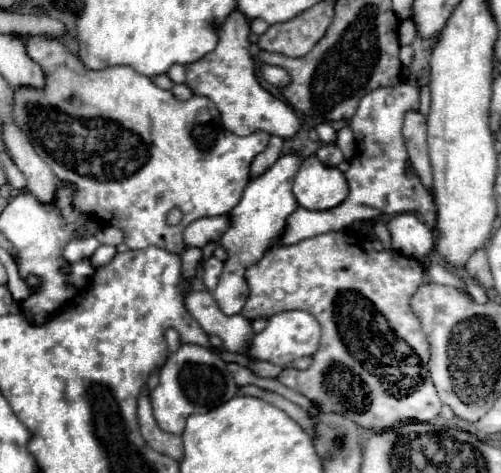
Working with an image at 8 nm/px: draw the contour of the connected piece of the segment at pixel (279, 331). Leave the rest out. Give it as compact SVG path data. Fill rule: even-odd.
M287 310L287 312L273 314L269 318L267 328L253 338L247 354L257 360L285 366L291 360L315 354L317 346L319 346L319 338L321 338L321 328L319 328L319 322L313 318L313 314L309 314L305 310Z

